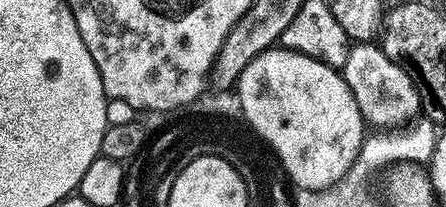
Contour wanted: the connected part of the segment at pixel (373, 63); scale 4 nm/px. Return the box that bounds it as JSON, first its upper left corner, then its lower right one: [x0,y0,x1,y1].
[343,42,421,129]

